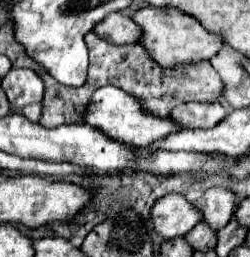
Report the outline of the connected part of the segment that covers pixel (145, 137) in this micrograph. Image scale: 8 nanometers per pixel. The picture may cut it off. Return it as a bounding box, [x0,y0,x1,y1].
[83,86,179,148]

